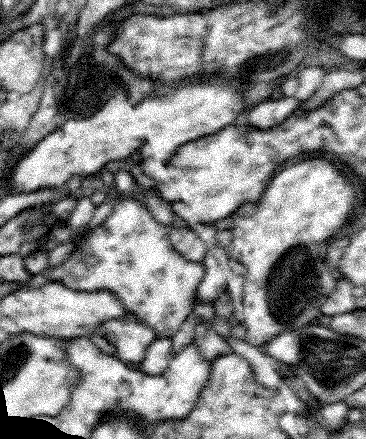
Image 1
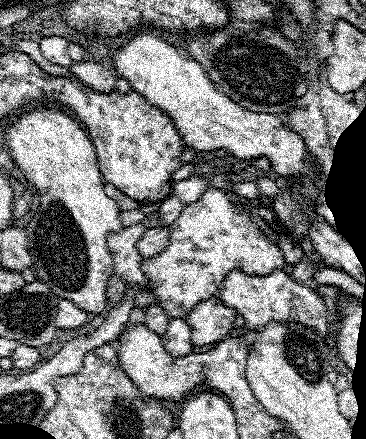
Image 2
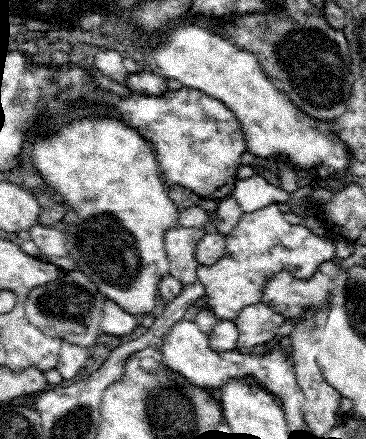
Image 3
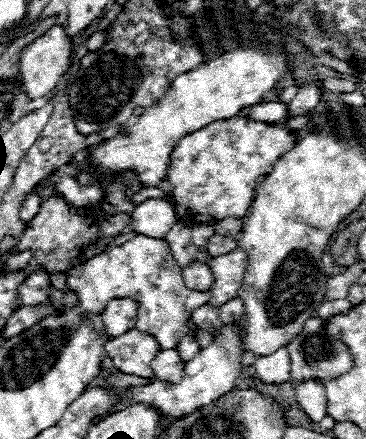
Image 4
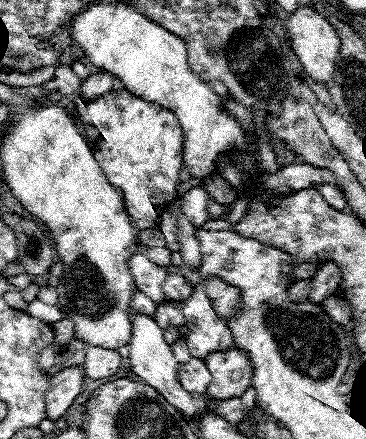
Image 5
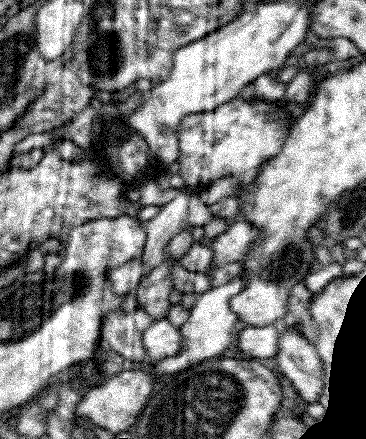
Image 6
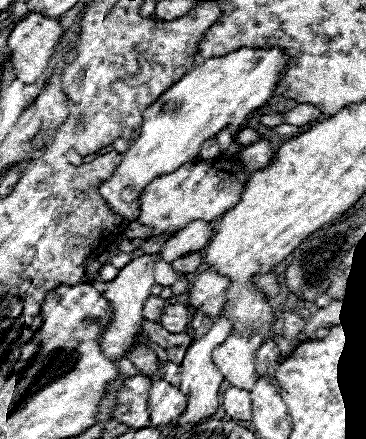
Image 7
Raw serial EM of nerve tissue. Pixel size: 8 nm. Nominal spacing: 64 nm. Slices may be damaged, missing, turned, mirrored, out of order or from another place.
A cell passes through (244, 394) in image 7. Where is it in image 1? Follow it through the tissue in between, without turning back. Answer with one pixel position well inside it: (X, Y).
(284, 349)

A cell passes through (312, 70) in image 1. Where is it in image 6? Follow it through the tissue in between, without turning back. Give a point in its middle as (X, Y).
(299, 90)

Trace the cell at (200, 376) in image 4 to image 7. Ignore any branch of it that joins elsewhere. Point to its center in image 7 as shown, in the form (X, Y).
(201, 381)

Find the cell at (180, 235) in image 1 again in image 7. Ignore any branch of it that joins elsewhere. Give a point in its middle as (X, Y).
(176, 319)

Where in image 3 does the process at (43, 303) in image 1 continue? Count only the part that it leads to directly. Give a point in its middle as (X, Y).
(293, 297)

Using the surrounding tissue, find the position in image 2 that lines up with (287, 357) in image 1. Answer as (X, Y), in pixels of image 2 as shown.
(69, 318)

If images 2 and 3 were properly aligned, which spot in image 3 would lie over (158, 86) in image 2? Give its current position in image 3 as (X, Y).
(213, 81)

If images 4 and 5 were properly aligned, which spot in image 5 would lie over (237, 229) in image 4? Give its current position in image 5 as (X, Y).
(143, 237)

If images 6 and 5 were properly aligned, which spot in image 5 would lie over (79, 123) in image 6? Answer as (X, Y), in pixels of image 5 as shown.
(281, 146)

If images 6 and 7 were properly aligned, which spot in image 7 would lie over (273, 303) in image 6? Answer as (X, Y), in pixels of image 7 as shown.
(246, 362)

